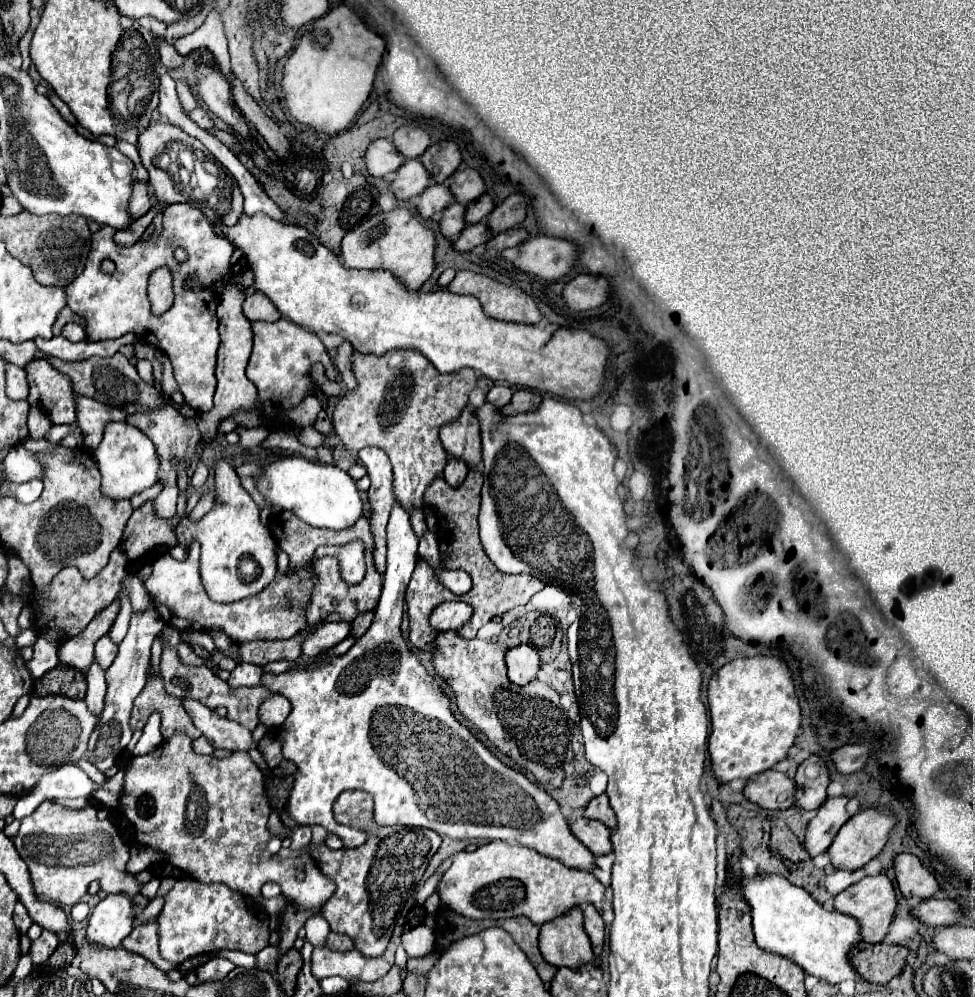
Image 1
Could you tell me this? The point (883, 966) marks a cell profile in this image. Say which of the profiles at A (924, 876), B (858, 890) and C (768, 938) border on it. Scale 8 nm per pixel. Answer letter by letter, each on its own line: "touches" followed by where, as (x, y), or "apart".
A: apart
B: touches (872, 943)
C: touches (851, 962)

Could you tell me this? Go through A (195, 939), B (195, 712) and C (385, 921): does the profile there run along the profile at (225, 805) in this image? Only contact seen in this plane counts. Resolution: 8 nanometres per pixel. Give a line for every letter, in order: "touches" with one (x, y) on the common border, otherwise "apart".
A: touches (225, 885)
B: touches (241, 750)
C: touches (323, 875)

